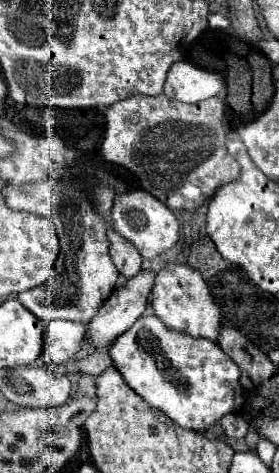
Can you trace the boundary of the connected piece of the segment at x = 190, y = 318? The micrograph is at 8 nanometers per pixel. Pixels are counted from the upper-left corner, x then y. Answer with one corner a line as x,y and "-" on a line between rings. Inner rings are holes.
167,263
155,277
151,305
155,309
155,315
161,317
167,329
217,343
217,337
221,331
219,307
215,305
207,283
203,281
197,269
191,269
189,265
181,265
181,263

